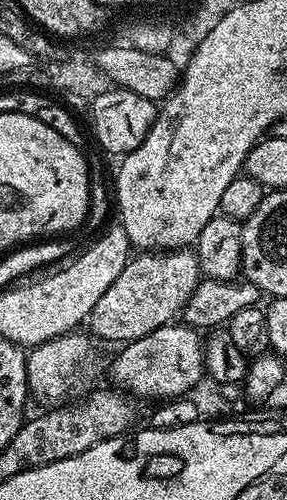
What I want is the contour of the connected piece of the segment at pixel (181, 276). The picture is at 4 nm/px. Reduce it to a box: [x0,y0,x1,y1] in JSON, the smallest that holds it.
[88,249,199,344]

